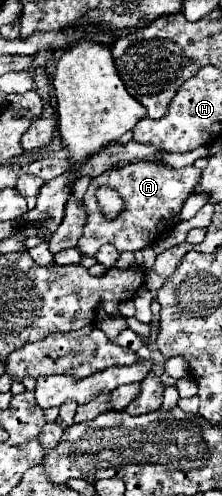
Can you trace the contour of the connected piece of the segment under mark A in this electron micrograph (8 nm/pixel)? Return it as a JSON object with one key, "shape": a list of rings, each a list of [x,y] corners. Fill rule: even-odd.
{"shape":[[[139,160],[139,162],[131,162],[125,166],[107,170],[101,176],[93,178],[83,196],[83,204],[87,210],[87,224],[77,244],[79,252],[87,256],[95,256],[103,244],[113,244],[117,252],[125,252],[125,250],[135,252],[135,250],[153,246],[167,232],[167,228],[173,226],[173,218],[181,212],[183,202],[191,196],[191,186],[199,182],[199,174],[201,170],[195,166],[173,170],[159,160]],[[99,186],[115,188],[125,200],[127,210],[119,218],[115,218],[113,224],[101,224],[101,212],[95,202],[95,190]]]}

